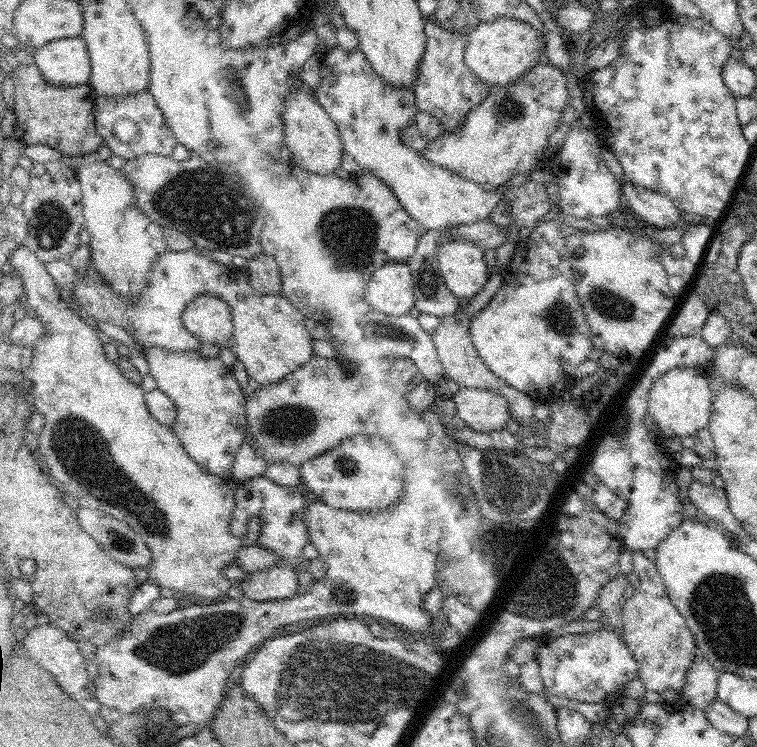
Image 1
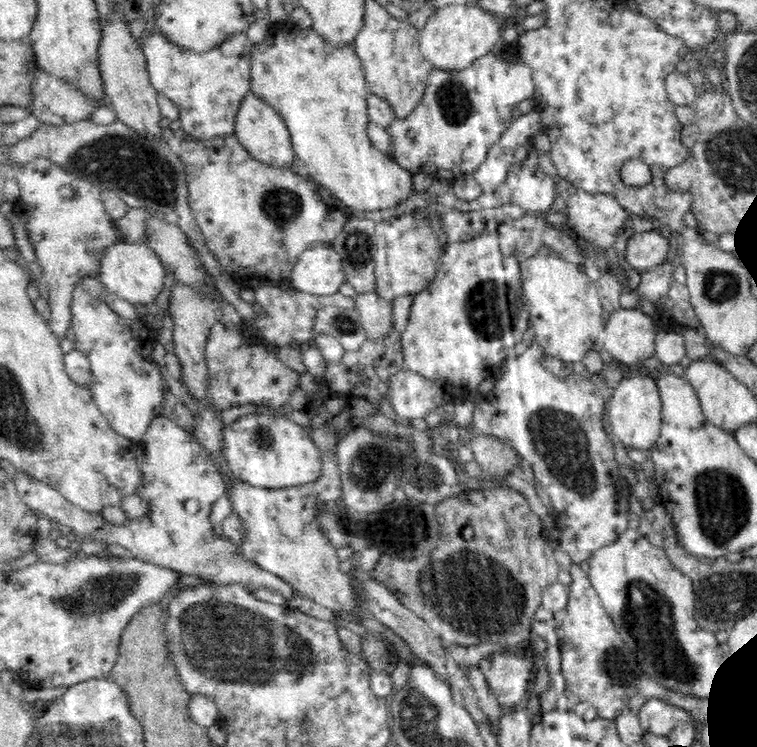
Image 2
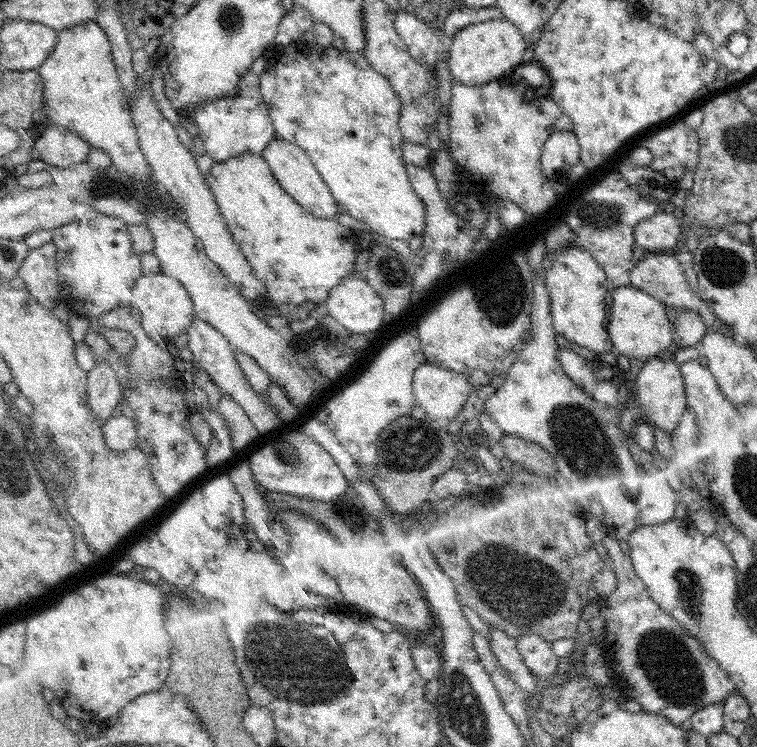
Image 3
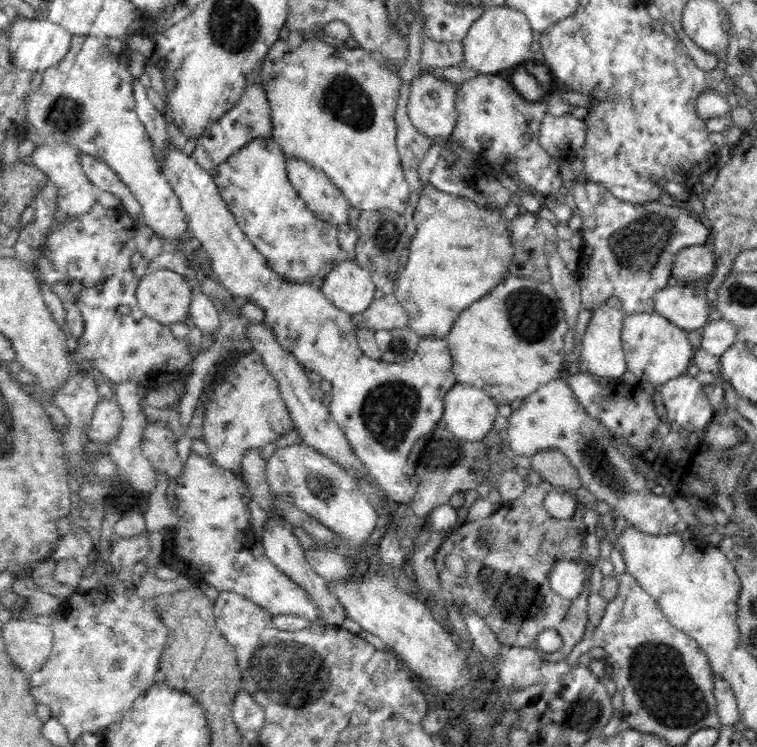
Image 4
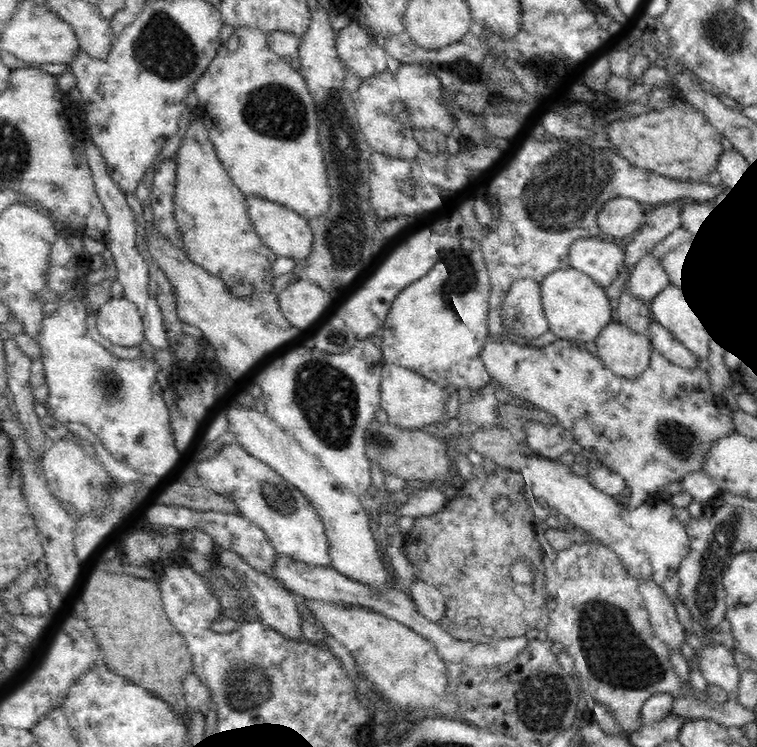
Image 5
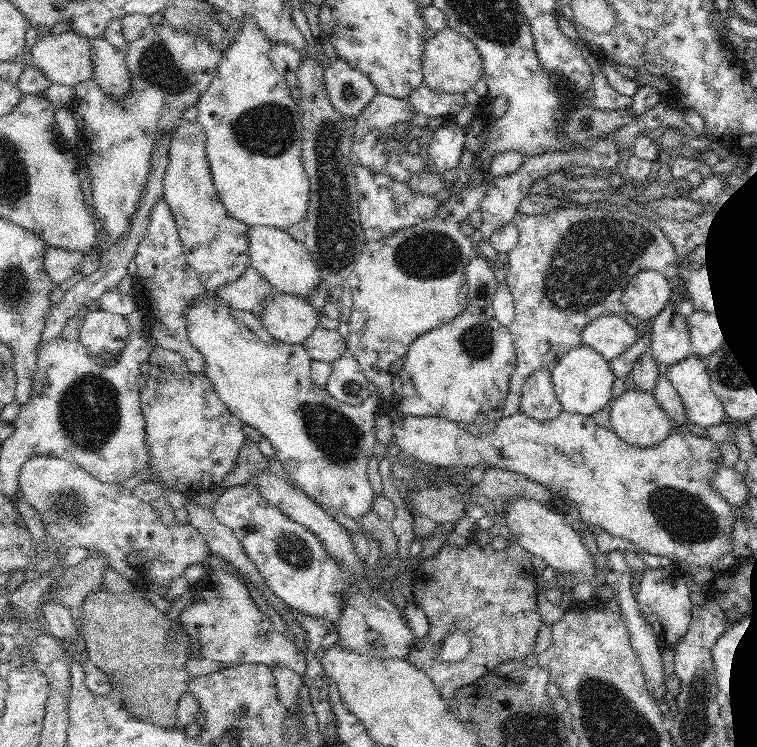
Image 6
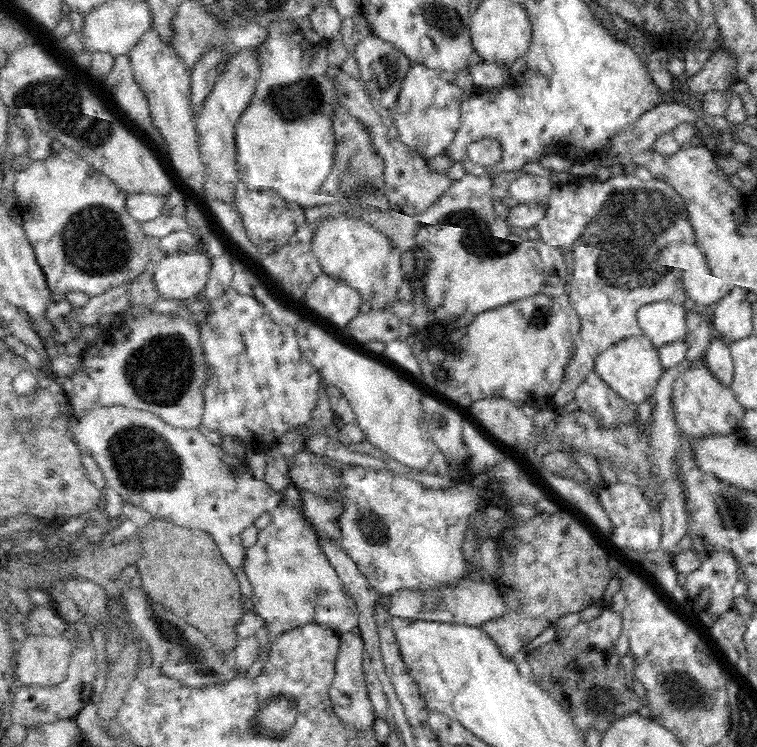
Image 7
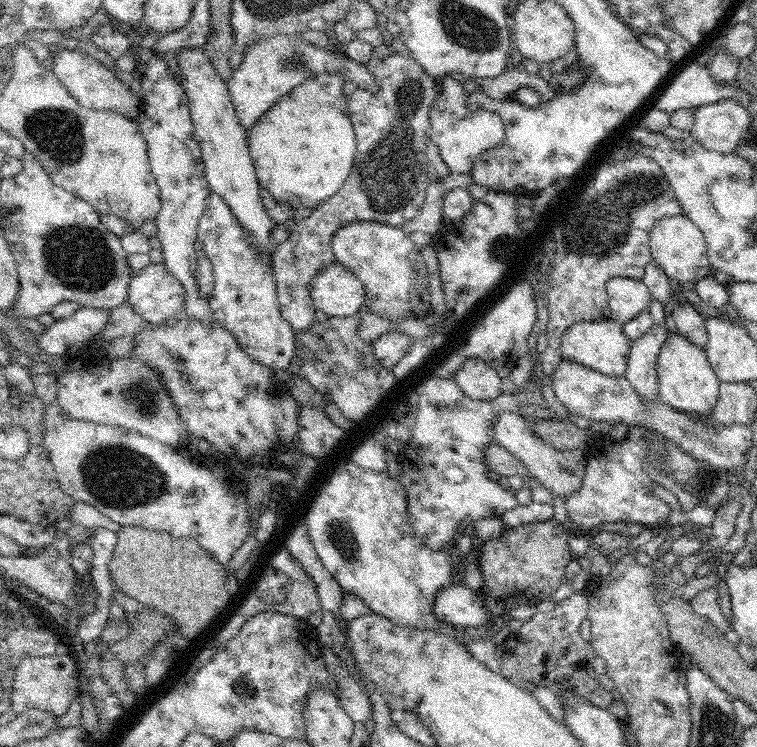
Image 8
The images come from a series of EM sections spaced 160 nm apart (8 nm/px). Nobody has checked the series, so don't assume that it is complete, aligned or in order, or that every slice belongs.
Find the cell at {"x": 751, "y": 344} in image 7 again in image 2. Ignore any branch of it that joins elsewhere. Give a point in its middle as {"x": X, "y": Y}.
{"x": 728, "y": 405}

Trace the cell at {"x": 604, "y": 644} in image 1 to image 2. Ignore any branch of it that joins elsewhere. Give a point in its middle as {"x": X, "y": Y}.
{"x": 508, "y": 676}

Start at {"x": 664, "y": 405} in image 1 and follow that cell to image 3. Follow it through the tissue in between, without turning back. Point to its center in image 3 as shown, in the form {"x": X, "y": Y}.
{"x": 661, "y": 394}

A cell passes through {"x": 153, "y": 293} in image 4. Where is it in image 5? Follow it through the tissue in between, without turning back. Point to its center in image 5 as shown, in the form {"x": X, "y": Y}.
{"x": 121, "y": 322}

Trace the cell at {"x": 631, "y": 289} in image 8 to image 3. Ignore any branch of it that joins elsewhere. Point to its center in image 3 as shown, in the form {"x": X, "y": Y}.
{"x": 661, "y": 276}

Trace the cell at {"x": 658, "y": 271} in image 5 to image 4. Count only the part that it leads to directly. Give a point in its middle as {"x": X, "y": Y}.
{"x": 717, "y": 336}

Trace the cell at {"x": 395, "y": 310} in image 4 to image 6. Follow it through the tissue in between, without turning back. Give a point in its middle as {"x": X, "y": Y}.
{"x": 325, "y": 345}

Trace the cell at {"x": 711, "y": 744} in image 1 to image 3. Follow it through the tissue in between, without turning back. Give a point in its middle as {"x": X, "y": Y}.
{"x": 614, "y": 746}

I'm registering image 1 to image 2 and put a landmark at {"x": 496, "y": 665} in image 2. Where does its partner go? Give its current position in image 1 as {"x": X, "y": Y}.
{"x": 561, "y": 652}

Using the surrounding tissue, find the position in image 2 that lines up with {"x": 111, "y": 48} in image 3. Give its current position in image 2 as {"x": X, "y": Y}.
{"x": 94, "y": 18}

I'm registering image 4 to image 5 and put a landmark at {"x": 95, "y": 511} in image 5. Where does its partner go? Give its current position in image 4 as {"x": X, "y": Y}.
{"x": 125, "y": 477}

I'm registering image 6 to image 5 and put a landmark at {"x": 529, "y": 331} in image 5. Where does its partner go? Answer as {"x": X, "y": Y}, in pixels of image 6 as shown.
{"x": 548, "y": 405}

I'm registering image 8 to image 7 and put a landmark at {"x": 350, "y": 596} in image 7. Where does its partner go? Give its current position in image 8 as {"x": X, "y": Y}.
{"x": 312, "y": 588}

